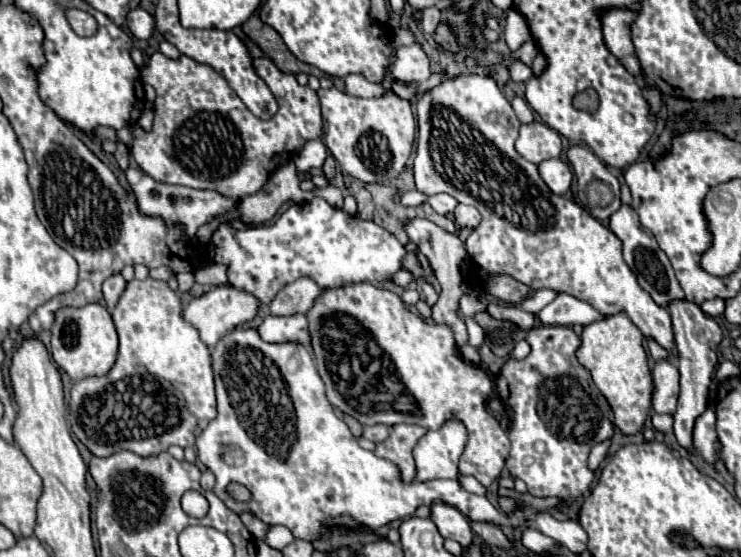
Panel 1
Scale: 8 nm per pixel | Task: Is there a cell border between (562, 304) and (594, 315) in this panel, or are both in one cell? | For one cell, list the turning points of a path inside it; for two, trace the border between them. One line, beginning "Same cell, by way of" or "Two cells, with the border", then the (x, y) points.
Same cell, by way of (572, 302)

